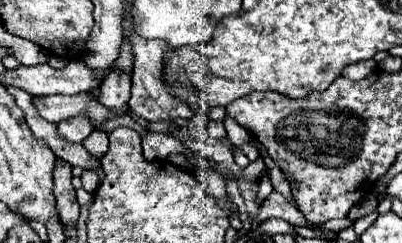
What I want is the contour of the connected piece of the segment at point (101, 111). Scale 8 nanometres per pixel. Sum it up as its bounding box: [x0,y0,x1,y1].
[33,93,111,129]

